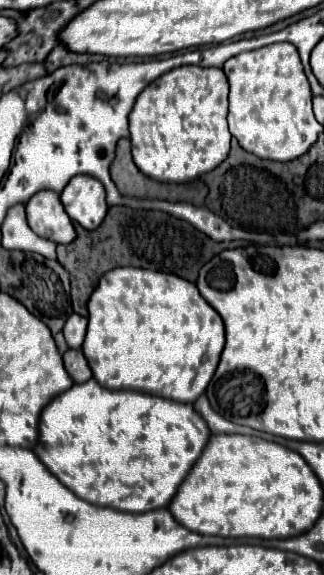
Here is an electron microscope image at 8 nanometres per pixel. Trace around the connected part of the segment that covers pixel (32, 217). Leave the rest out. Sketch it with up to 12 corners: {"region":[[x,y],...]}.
{"region":[[40,191],[26,203],[30,229],[54,243],[76,237],[60,195]]}

